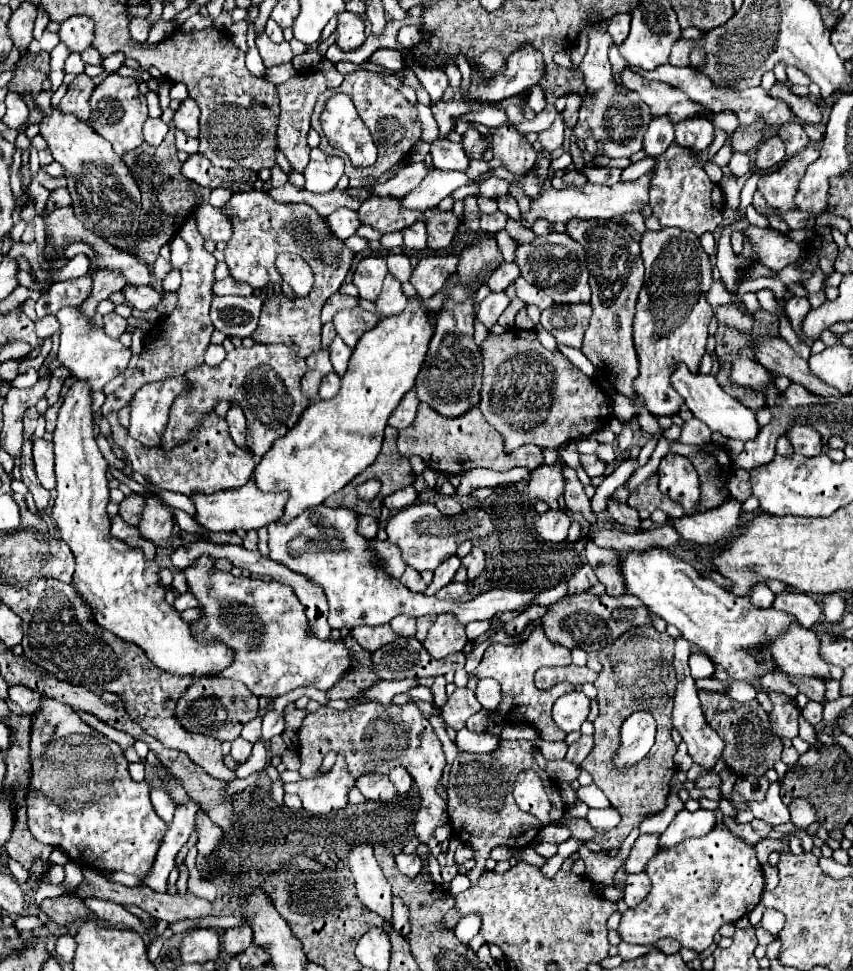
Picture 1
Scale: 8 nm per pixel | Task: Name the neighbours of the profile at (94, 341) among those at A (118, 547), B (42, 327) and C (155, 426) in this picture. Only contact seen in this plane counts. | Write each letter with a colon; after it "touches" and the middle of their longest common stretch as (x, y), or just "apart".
A: touches (86, 379)
B: touches (58, 321)
C: apart

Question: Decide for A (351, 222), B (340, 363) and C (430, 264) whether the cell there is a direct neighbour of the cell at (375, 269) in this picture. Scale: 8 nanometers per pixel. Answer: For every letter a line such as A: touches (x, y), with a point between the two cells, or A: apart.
A: apart
B: apart
C: apart

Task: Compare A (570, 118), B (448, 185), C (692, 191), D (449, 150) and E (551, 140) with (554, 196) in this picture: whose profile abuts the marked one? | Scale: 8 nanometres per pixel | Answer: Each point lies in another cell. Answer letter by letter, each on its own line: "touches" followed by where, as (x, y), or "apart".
A: apart
B: apart
C: touches (649, 186)
D: apart
E: apart

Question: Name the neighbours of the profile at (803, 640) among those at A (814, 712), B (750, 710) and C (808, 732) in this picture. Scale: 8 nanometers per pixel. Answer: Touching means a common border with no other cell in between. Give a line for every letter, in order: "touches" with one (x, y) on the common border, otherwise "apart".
A: apart
B: apart
C: apart

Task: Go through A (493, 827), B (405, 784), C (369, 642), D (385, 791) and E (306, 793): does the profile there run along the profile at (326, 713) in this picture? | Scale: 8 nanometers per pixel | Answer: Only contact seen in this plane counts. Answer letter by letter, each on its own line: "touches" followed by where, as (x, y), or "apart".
A: touches (447, 812)
B: touches (406, 770)
C: apart
D: touches (372, 772)
E: touches (346, 765)

